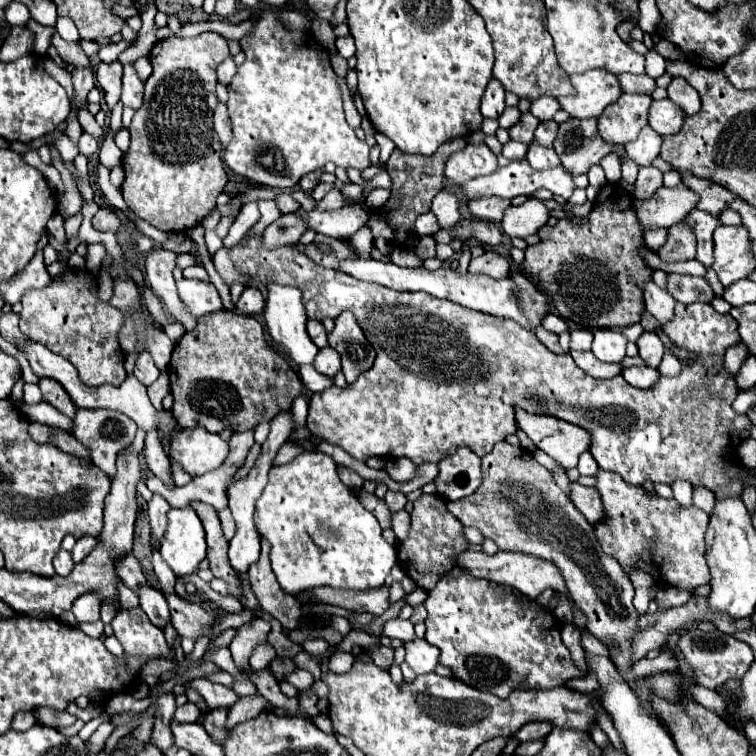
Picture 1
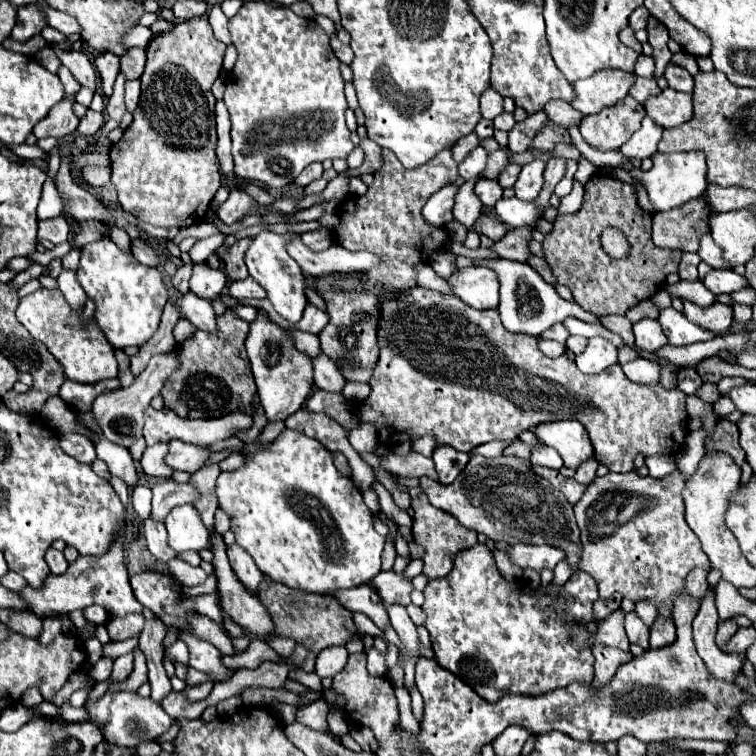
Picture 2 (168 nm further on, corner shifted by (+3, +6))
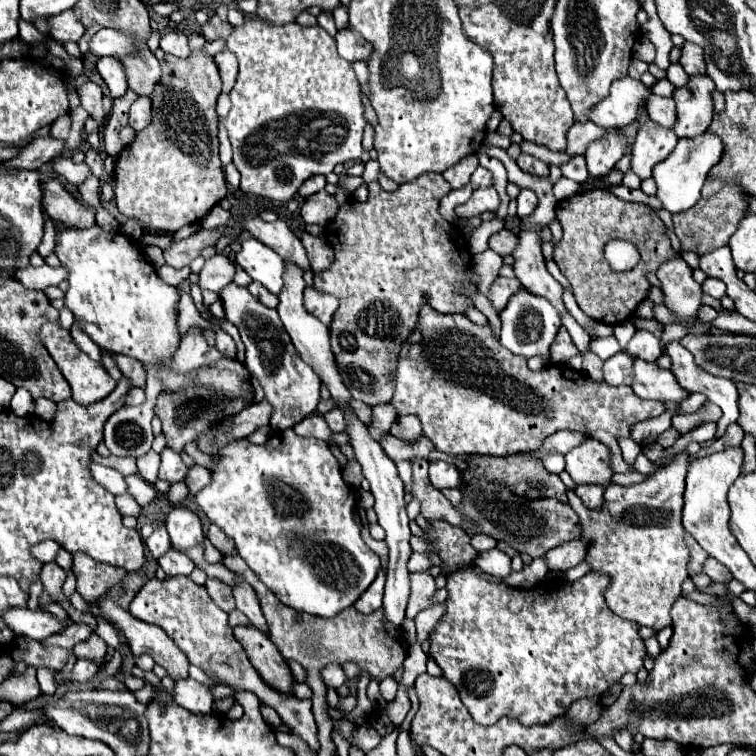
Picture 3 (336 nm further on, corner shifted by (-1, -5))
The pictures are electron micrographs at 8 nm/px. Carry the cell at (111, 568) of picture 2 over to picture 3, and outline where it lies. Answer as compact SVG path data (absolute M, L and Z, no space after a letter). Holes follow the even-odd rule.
M112 597L100 599L100 601L98 601L98 609L102 611L102 615L104 615L106 619L110 619L114 625L118 625L118 627L122 629L122 633L124 633L124 637L126 637L126 641L128 641L128 647L132 645L132 655L134 655L134 657L138 657L138 655L142 655L142 653L152 655L152 659L154 659L158 665L162 665L174 681L188 677L188 665L190 665L190 663L188 663L186 655L176 647L176 643L174 643L158 625L150 625L150 623L146 623L146 621L140 621L140 619L132 617L130 611L122 609L122 607L118 605L118 601L112 599Z

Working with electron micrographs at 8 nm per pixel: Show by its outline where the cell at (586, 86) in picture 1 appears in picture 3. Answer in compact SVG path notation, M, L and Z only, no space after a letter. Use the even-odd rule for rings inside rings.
M626 77L612 83L610 95L588 109L588 119L604 129L620 129L636 121L638 105L650 95L646 85L638 79Z

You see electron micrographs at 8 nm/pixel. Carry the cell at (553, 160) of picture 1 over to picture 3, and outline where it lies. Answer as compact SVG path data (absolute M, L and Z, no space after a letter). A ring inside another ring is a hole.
M520 189L520 195L518 195L516 201L518 201L518 217L520 219L532 215L534 209L536 209L536 203L538 203L538 199L536 199L532 189Z

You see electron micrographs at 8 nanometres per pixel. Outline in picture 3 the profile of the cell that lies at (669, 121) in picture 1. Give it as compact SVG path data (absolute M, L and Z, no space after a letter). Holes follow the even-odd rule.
M707 74L691 76L686 87L676 89L672 99L676 101L678 119L672 127L678 137L696 137L702 135L712 121L712 97L714 81Z

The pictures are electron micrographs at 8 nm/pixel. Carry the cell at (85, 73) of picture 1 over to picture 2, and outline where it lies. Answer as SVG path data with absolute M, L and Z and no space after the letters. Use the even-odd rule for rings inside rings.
M74 98L58 102L50 110L50 114L34 126L34 136L36 138L52 136L52 138L58 138L58 140L70 138L76 132L76 126L78 126L78 118L72 112L72 104L74 104Z

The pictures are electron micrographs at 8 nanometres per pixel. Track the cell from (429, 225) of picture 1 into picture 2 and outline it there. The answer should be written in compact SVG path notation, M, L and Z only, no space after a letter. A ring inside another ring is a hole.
M448 184L448 186L440 188L438 192L434 192L434 194L428 198L428 202L426 202L424 210L422 210L424 218L426 218L430 224L434 224L434 226L436 226L436 224L442 226L442 224L452 222L452 220L454 220L454 216L452 216L452 206L454 206L454 196L456 196L456 192L458 192L458 186L456 186L456 184Z

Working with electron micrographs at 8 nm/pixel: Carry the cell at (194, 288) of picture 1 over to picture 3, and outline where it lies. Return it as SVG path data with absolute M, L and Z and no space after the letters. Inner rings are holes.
M216 255L206 261L206 265L198 277L200 277L200 281L198 281L200 289L220 293L228 283L232 283L234 265L228 261L226 255Z

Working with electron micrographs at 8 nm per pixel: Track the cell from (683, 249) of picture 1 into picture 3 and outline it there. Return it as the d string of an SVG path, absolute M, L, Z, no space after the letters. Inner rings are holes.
M706 179L700 201L688 211L672 215L672 223L674 223L674 233L682 243L682 249L702 256L728 245L728 239L734 235L744 215L746 215L746 197L740 195L740 189L734 185L734 181Z

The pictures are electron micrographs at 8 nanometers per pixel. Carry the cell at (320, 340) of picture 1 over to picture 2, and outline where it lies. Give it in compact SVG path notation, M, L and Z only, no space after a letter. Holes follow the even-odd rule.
M308 304L308 306L304 308L304 316L302 316L302 320L296 324L296 328L302 330L302 332L318 334L326 324L328 324L328 312L320 310L320 308L312 306L312 304Z

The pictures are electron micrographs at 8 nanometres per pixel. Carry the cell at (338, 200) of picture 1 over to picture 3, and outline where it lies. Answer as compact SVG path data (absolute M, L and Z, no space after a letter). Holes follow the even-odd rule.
M216 329L216 349L226 353L228 357L234 357L236 355L236 345L234 345L234 339L224 333L222 329Z

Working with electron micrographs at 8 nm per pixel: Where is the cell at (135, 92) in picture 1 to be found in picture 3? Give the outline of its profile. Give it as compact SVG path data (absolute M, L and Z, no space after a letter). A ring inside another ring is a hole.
M138 97L130 107L130 127L138 133L150 123L150 99Z

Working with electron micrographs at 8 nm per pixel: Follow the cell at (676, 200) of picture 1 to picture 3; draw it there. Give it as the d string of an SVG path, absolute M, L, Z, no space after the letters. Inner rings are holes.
M702 133L694 139L678 139L678 145L670 153L670 157L658 163L652 171L658 185L656 197L660 199L662 207L670 213L682 213L694 207L700 199L700 191L708 171L720 161L720 155L722 155L722 141L712 133Z

